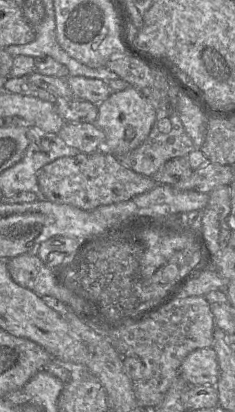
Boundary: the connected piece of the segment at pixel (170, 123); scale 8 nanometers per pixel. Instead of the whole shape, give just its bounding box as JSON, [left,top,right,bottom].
[116,110,195,177]

